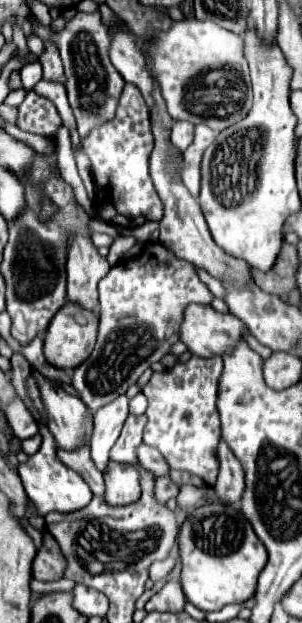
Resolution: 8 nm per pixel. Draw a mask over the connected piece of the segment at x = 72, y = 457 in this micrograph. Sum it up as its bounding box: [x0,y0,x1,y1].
[57,446,105,498]

